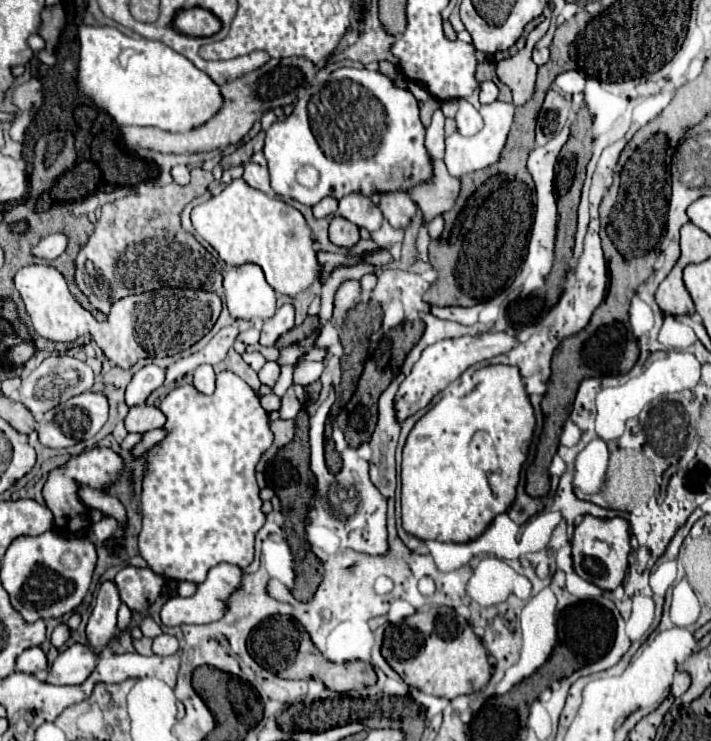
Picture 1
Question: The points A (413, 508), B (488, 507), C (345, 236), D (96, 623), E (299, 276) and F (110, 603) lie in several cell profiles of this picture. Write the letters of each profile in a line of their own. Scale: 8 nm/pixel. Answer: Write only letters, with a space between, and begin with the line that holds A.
A B
C
D F
E

